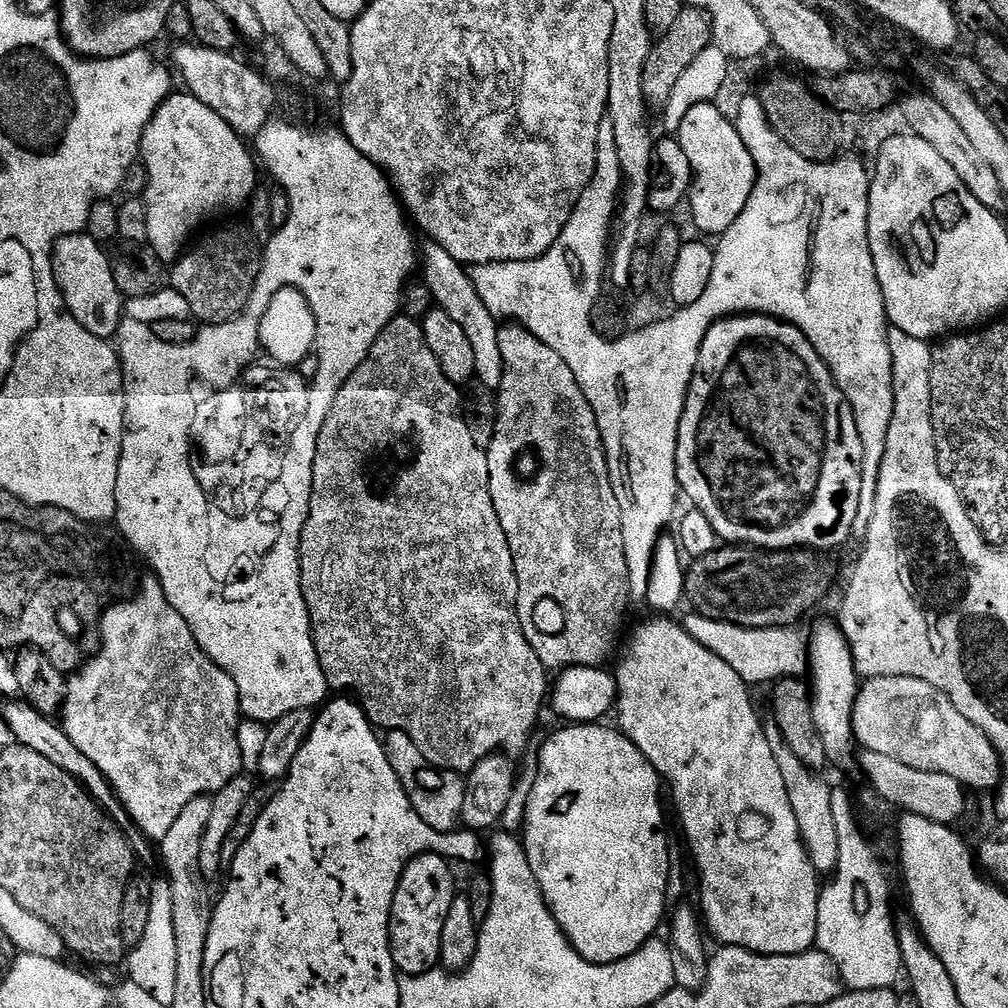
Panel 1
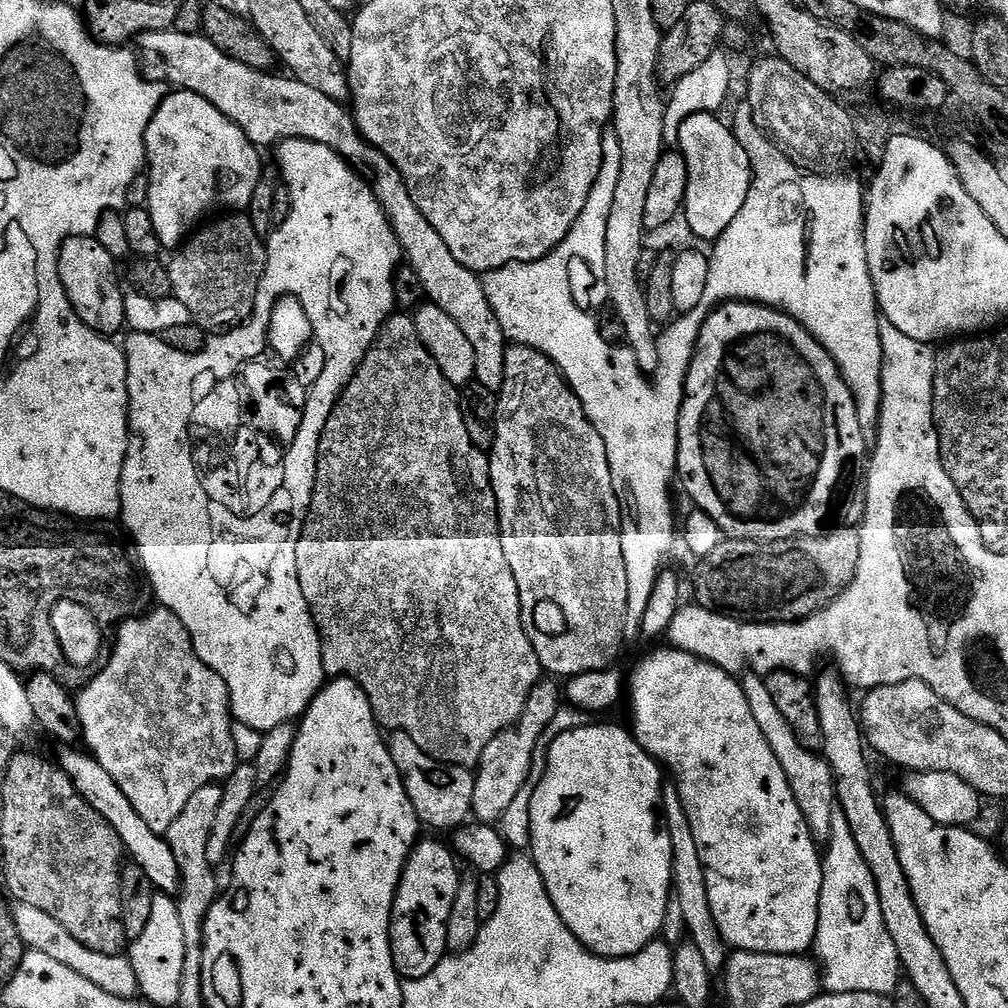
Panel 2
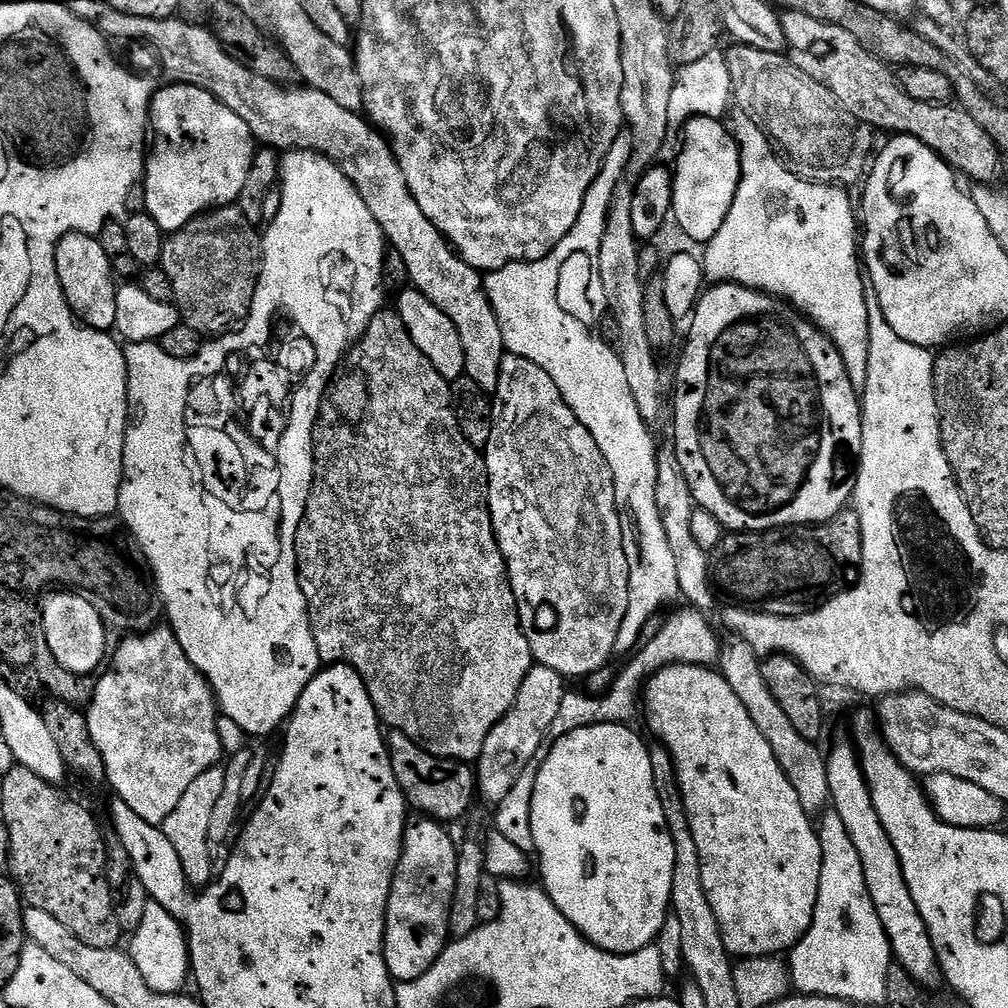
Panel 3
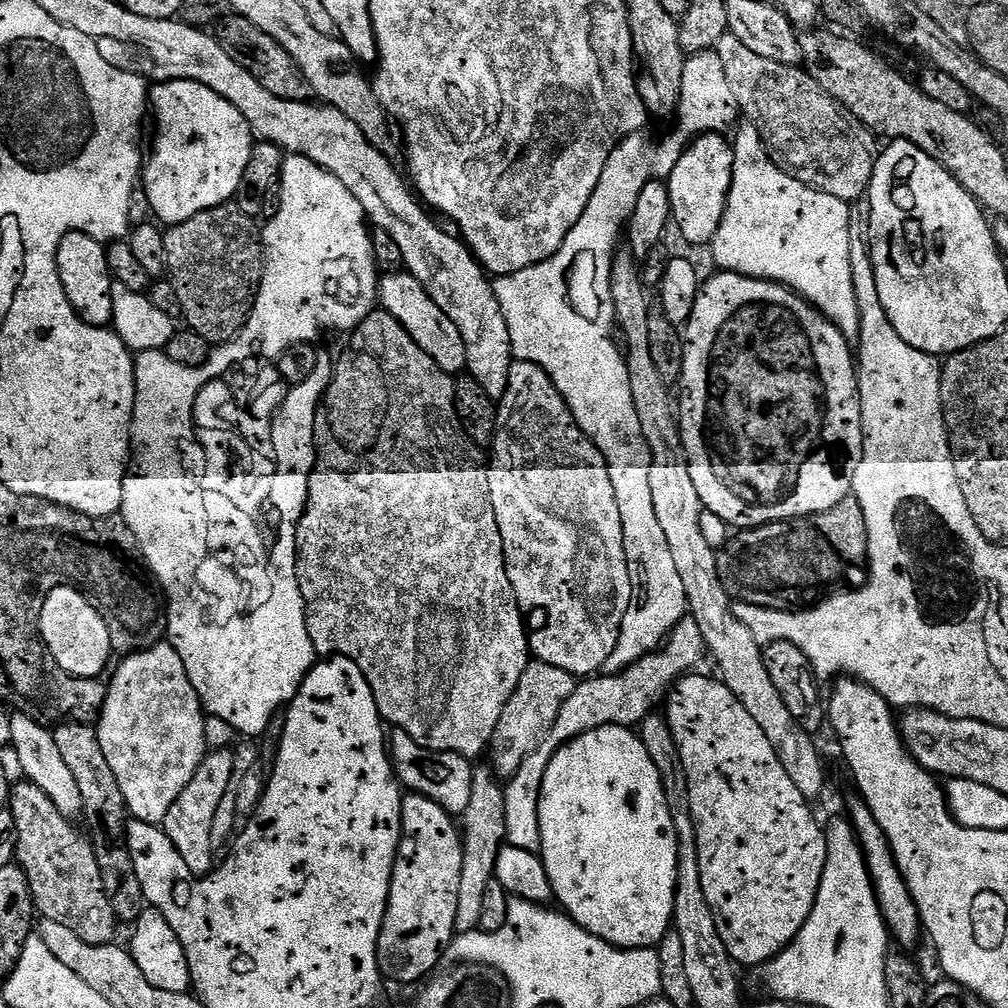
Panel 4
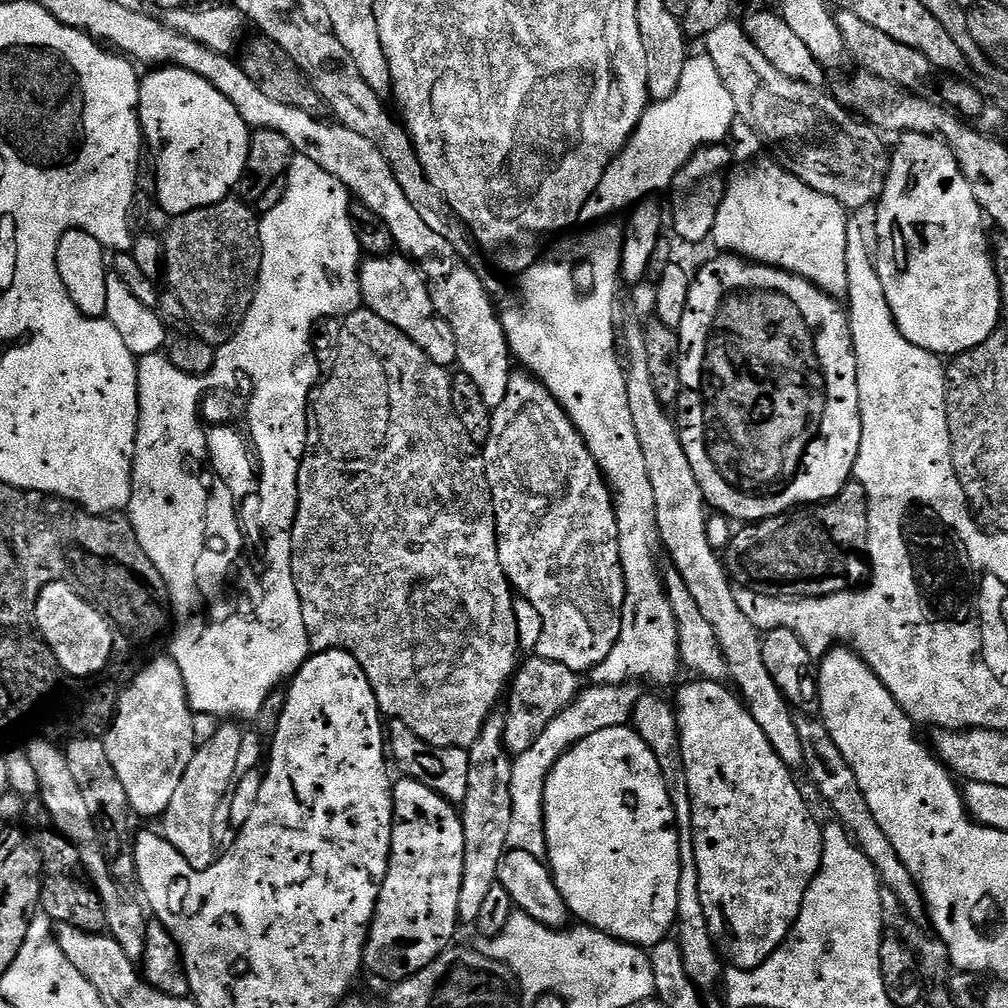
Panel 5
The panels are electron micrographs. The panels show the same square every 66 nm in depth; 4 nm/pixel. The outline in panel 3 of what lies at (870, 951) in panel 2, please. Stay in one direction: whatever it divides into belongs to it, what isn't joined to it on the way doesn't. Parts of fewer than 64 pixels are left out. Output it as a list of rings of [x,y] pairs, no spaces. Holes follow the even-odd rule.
[[[835,810],[825,811],[819,817],[818,831],[822,846],[822,874],[820,875],[818,902],[814,910],[811,930],[798,941],[790,952],[792,988],[797,993],[806,996],[825,996],[826,998],[848,1000],[853,1006],[883,1005],[886,998],[888,971],[894,967],[894,957],[890,942],[882,930],[882,922],[878,922],[874,902],[870,902],[870,894],[866,890],[866,878],[862,874],[862,862],[858,858],[858,850],[854,850],[854,842],[850,842],[850,834],[846,834],[846,826],[842,826],[842,818],[838,818]]]

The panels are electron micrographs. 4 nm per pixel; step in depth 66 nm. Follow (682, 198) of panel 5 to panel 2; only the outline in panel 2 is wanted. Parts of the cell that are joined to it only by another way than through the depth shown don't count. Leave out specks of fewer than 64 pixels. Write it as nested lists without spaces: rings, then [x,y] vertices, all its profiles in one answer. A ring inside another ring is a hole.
[[[699,112],[686,118],[686,122],[682,122],[678,151],[684,157],[688,171],[688,185],[684,195],[682,220],[688,223],[689,230],[698,239],[715,242],[728,229],[730,222],[734,222],[734,218],[738,218],[738,214],[744,208],[753,177],[752,163],[748,157],[748,152],[742,150],[735,132],[731,128],[722,126],[721,122],[718,122],[718,118],[710,112]]]

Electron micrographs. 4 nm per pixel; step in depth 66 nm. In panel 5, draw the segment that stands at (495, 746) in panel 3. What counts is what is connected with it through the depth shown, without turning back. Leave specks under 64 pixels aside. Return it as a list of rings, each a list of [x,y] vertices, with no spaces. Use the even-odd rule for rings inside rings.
[[[538,655],[526,660],[519,665],[510,686],[510,693],[506,698],[508,712],[503,715],[504,745],[513,757],[530,750],[530,746],[538,742],[542,730],[546,730],[546,726],[550,726],[550,722],[554,722],[554,718],[558,718],[558,714],[562,714],[562,710],[566,710],[582,691],[581,677],[569,667],[562,666],[559,662],[550,662]]]

